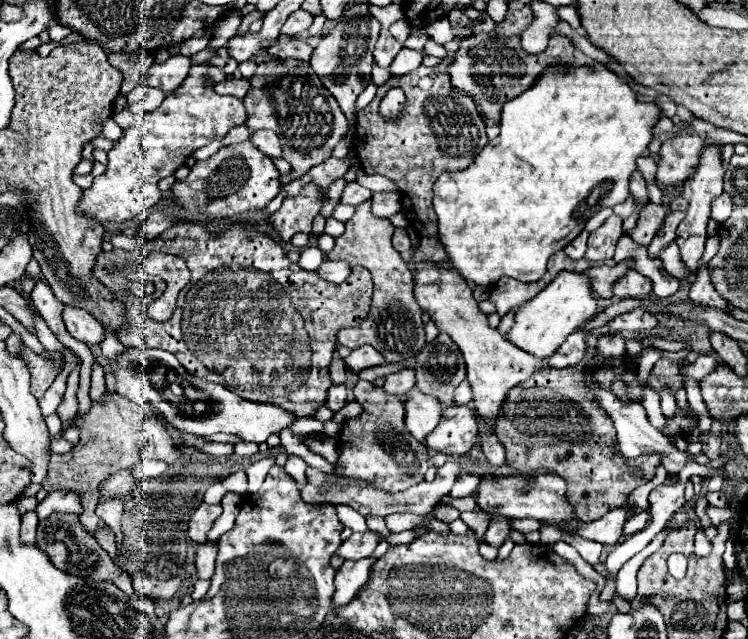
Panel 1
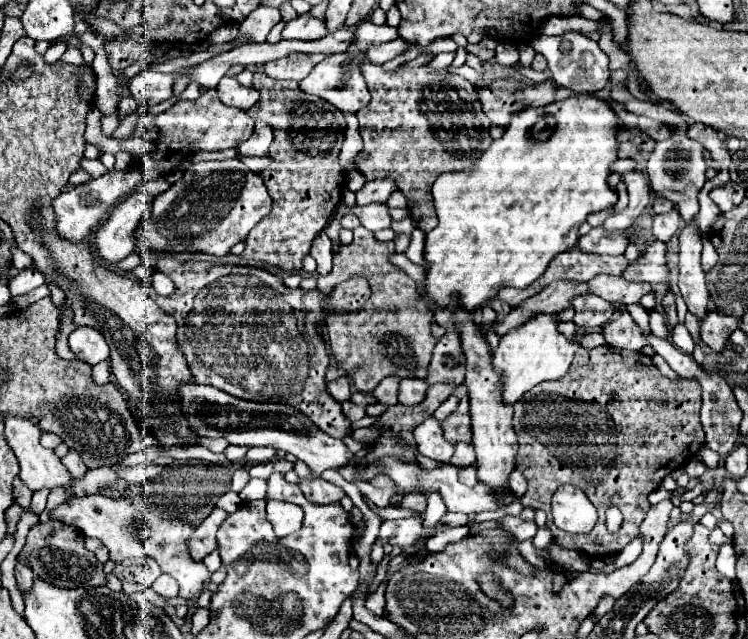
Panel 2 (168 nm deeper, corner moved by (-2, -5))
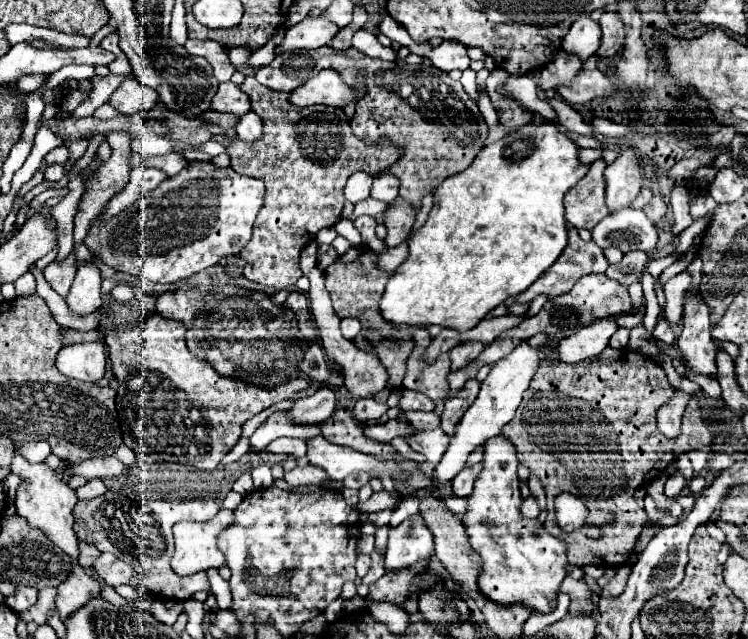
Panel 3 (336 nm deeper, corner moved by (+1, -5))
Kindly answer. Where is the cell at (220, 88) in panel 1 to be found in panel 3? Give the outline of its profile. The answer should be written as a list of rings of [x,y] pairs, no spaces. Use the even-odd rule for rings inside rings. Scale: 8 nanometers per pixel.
[[[225,82],[225,84],[219,84],[219,90],[213,96],[213,102],[211,102],[209,110],[243,116],[251,110],[251,102],[249,102],[247,94],[241,92],[239,86],[235,86],[233,82]]]

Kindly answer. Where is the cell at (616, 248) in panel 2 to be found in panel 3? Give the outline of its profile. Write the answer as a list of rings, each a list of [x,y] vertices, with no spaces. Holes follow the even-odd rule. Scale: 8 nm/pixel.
[[[633,208],[609,214],[593,228],[591,234],[599,246],[617,246],[623,252],[629,250],[651,252],[659,242],[657,226],[649,218],[645,218],[641,210]]]

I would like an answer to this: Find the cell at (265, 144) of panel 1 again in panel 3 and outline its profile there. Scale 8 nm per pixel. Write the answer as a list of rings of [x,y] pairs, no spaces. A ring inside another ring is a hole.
[[[247,112],[245,116],[241,116],[239,124],[235,126],[235,132],[237,132],[237,136],[243,138],[243,140],[259,138],[259,134],[263,132],[263,120],[261,120],[255,112]]]

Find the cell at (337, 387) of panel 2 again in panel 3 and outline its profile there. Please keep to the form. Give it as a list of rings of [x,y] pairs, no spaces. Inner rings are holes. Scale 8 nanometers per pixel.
[[[321,388],[317,390],[313,396],[309,398],[301,398],[297,400],[291,408],[289,408],[289,416],[293,418],[291,422],[295,424],[317,424],[317,422],[323,422],[327,418],[331,418],[335,410],[335,394],[333,390],[329,388]]]

